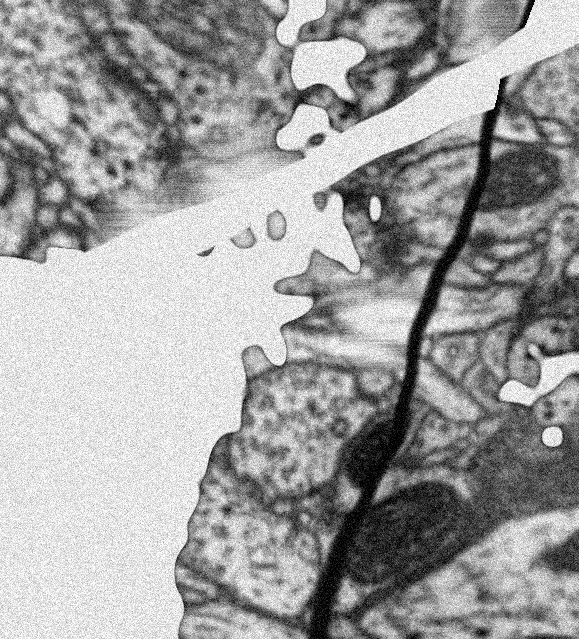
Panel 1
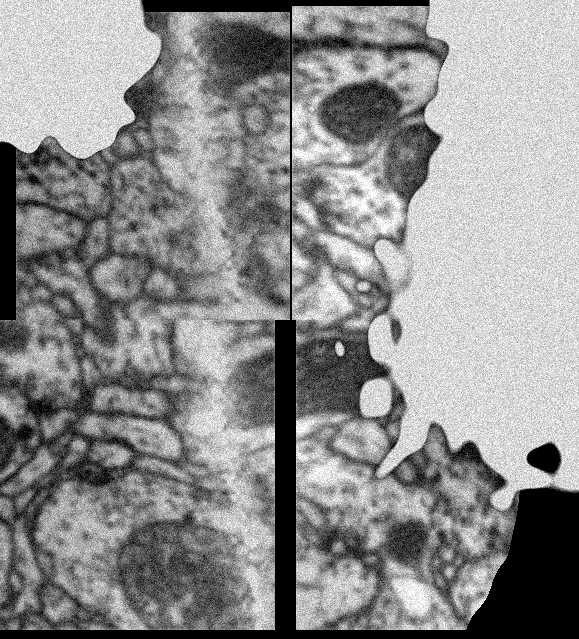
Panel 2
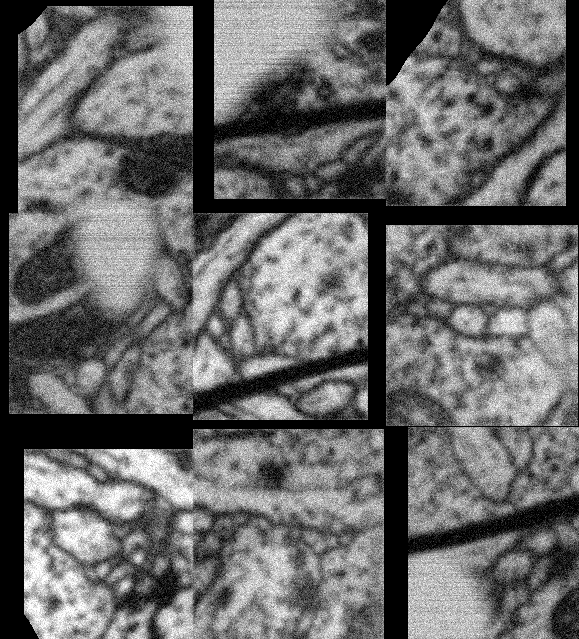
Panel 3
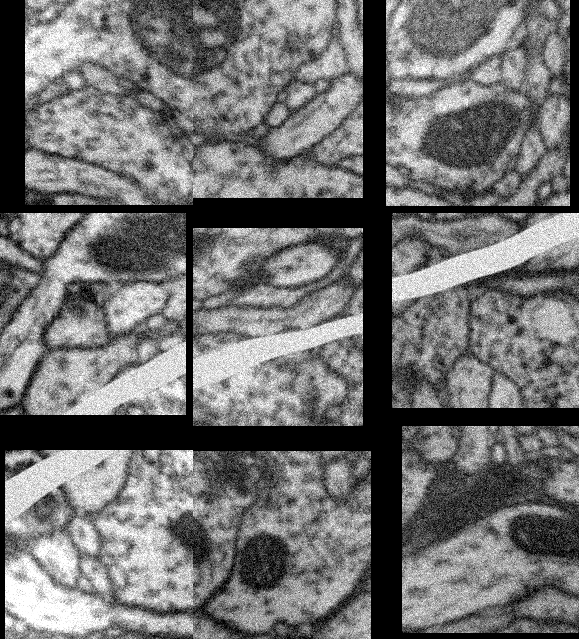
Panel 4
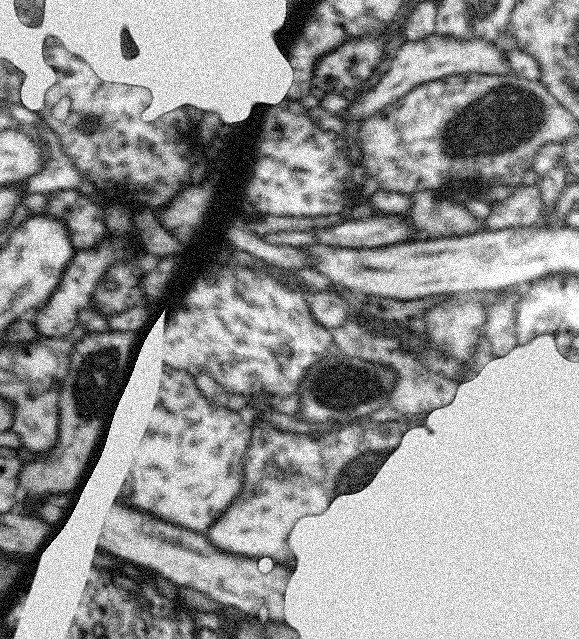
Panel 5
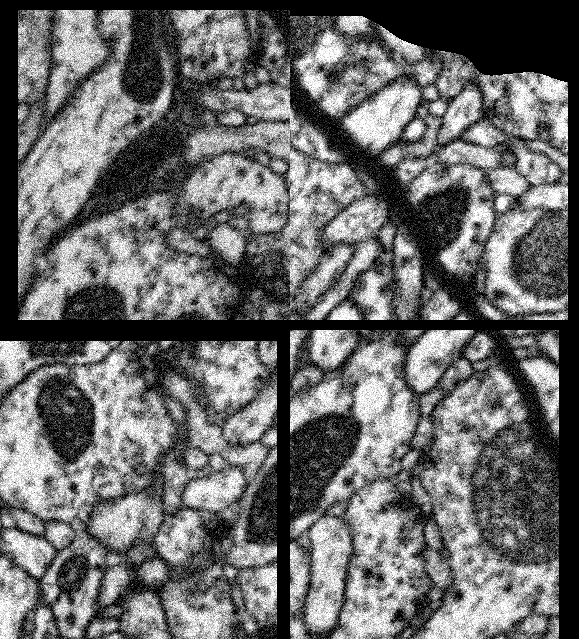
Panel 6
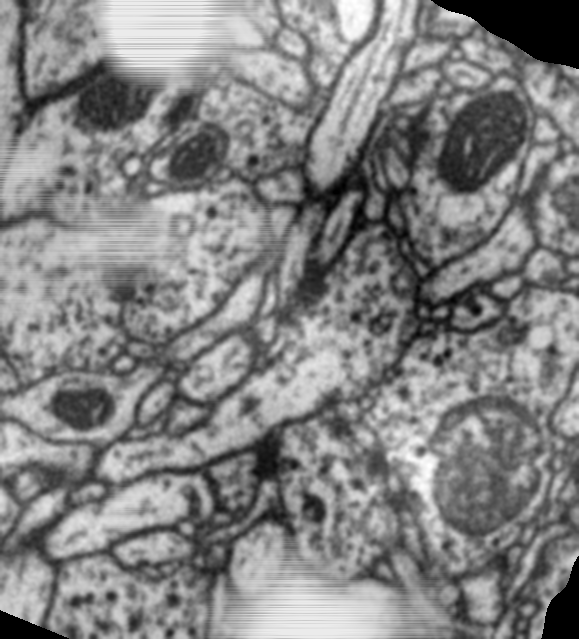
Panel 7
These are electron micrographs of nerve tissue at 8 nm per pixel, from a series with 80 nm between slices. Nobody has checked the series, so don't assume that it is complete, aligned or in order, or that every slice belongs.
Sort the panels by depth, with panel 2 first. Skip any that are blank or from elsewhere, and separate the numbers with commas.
2, 6, 4, 3, 7, 5, 1

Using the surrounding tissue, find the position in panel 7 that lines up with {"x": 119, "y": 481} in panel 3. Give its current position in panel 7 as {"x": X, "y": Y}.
{"x": 133, "y": 489}

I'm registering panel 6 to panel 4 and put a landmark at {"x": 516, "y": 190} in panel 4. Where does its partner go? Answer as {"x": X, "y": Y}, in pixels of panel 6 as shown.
{"x": 401, "y": 157}

